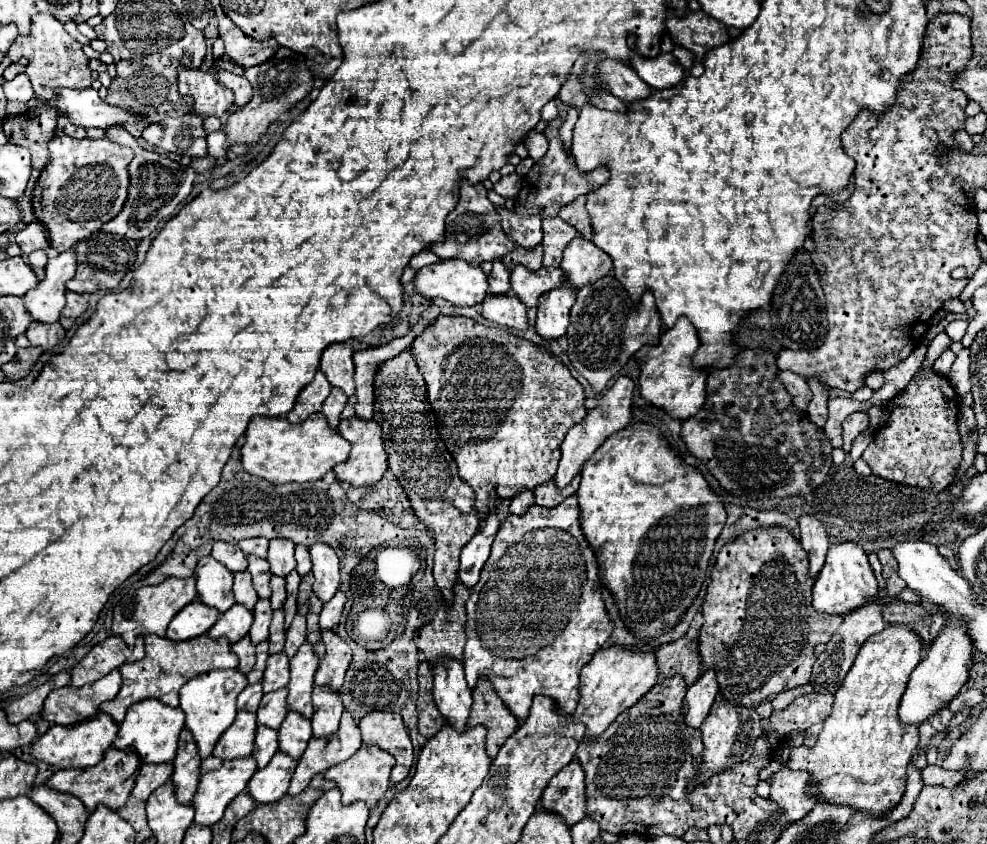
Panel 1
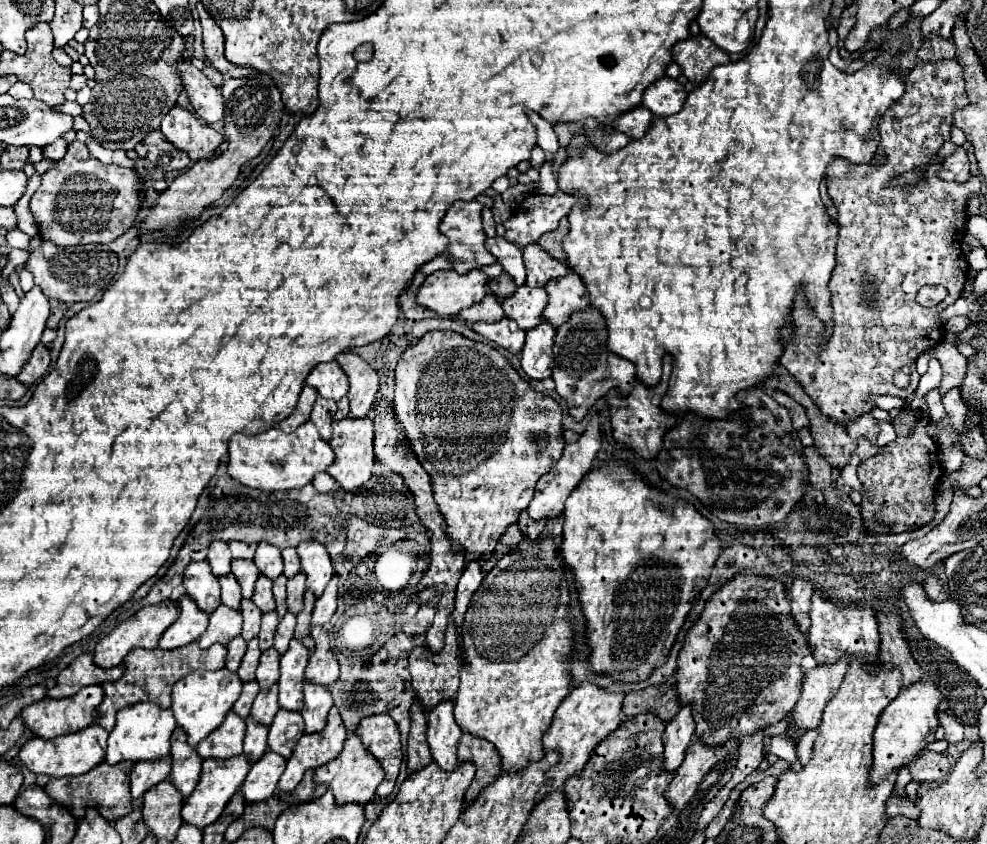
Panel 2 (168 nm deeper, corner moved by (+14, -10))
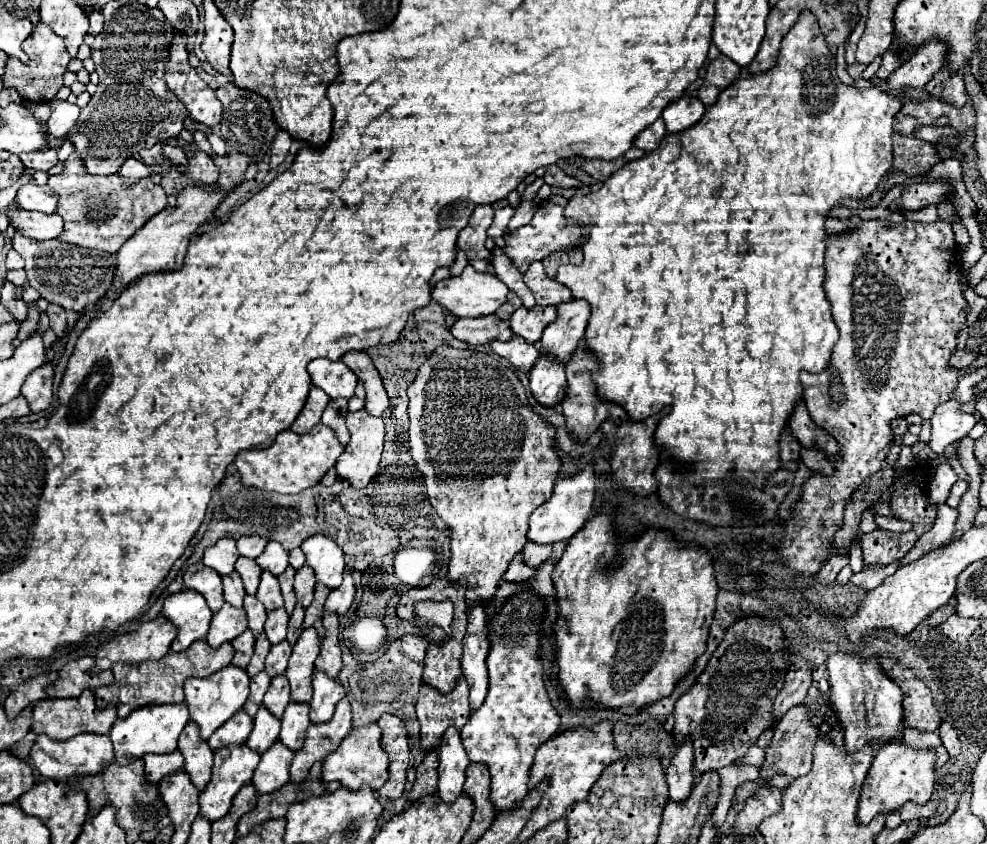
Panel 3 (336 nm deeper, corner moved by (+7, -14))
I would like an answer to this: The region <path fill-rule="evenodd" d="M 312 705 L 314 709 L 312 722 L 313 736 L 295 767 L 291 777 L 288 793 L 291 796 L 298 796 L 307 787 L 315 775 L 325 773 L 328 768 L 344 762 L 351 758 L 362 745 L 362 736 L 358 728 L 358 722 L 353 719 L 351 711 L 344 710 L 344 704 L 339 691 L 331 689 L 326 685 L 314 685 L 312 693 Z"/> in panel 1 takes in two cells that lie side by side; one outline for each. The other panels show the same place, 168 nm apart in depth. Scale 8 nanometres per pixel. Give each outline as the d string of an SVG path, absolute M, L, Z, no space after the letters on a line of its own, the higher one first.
M314 685L312 705L314 714L310 720L313 735L316 738L335 735L344 711L340 692L326 685Z
M344 710L340 727L335 735L316 738L313 735L295 767L288 793L298 796L307 787L315 775L325 773L328 768L351 758L362 745L362 736L358 722L351 711Z

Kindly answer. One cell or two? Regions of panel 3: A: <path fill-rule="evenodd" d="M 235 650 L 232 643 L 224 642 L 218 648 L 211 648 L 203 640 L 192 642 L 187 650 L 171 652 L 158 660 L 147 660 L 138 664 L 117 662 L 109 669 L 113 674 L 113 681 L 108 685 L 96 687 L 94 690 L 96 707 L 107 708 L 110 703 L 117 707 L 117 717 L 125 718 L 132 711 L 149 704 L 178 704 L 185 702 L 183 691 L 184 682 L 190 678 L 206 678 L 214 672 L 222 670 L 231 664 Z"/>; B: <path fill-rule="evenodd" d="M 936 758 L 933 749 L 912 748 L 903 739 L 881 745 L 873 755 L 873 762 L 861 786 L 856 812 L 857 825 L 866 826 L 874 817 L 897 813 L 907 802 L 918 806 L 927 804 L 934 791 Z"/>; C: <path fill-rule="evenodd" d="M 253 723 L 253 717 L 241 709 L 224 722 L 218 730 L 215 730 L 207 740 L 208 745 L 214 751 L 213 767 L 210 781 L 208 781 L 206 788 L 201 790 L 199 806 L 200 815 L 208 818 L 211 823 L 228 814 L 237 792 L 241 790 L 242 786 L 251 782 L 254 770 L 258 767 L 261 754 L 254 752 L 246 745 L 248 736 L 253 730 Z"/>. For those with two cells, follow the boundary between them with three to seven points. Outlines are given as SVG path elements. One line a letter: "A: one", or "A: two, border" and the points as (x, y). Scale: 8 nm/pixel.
A: one
B: one
C: two, border (245, 745), (231, 744), (219, 747), (214, 751)

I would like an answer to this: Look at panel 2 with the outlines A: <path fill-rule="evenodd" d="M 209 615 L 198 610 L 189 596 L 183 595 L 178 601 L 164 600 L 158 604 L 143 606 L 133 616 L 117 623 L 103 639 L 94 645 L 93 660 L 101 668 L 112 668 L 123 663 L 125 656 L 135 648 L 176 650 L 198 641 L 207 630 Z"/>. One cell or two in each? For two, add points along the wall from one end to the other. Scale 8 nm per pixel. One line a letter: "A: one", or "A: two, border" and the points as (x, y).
A: two, border (178, 601), (179, 612), (177, 617), (160, 635), (157, 643), (158, 646)

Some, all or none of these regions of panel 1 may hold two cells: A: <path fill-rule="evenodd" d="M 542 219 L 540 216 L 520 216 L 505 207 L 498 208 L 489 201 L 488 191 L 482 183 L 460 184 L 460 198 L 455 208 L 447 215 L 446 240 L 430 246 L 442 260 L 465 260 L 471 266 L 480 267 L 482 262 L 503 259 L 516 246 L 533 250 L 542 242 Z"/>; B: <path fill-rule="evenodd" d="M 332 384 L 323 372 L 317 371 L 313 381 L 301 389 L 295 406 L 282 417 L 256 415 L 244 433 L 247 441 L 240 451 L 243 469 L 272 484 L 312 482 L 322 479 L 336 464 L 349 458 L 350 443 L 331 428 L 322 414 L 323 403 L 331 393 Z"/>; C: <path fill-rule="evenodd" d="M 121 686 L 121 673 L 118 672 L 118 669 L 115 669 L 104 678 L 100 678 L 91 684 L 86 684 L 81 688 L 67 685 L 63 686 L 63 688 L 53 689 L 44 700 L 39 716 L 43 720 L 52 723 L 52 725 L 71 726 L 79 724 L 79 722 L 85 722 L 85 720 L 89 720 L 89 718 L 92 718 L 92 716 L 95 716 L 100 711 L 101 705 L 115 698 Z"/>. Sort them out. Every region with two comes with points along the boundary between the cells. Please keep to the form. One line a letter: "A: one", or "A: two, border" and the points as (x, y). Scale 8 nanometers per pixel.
A: two, border (498, 208), (499, 223), (516, 245)
B: two, border (321, 411), (311, 413), (300, 422), (291, 422), (284, 416)
C: one

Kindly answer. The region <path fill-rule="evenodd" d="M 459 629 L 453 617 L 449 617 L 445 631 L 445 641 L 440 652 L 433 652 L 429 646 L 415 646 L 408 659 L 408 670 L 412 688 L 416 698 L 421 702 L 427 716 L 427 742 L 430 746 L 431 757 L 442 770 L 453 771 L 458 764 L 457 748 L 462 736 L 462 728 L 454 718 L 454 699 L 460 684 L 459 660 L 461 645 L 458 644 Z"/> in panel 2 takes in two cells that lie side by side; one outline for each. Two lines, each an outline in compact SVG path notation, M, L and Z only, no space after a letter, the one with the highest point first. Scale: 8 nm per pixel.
M449 617L448 626L445 631L445 641L440 652L433 652L429 646L422 644L415 646L408 659L408 670L412 688L415 689L416 698L421 702L423 709L429 711L430 707L439 702L454 701L460 684L459 660L461 645L458 644L459 629L457 629L453 617Z
M454 701L439 702L426 711L427 742L431 757L442 770L453 771L458 764L457 748L462 728L454 718Z

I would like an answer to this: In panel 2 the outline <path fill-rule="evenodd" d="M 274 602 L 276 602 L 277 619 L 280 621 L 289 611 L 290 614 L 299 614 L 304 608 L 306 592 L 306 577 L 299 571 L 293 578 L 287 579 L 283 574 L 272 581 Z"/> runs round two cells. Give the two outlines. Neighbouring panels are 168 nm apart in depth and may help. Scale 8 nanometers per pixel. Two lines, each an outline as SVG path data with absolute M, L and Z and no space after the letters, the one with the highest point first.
M299 571L293 578L288 579L286 585L286 606L290 614L299 614L304 608L304 595L306 592L306 577Z
M283 574L277 578L277 580L272 581L272 591L274 602L276 602L276 614L277 619L280 621L287 614L286 606L286 585L288 579Z

